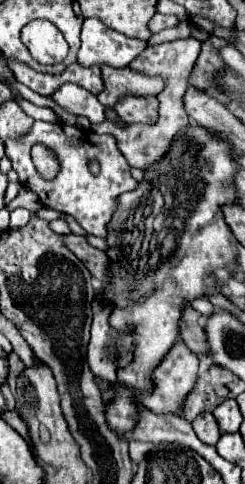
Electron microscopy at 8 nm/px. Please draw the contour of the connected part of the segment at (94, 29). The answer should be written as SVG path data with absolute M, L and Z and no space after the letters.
M85 19L77 63L81 63L83 67L91 67L91 65L125 67L137 55L141 55L145 47L147 41L121 35L105 27L101 19Z

